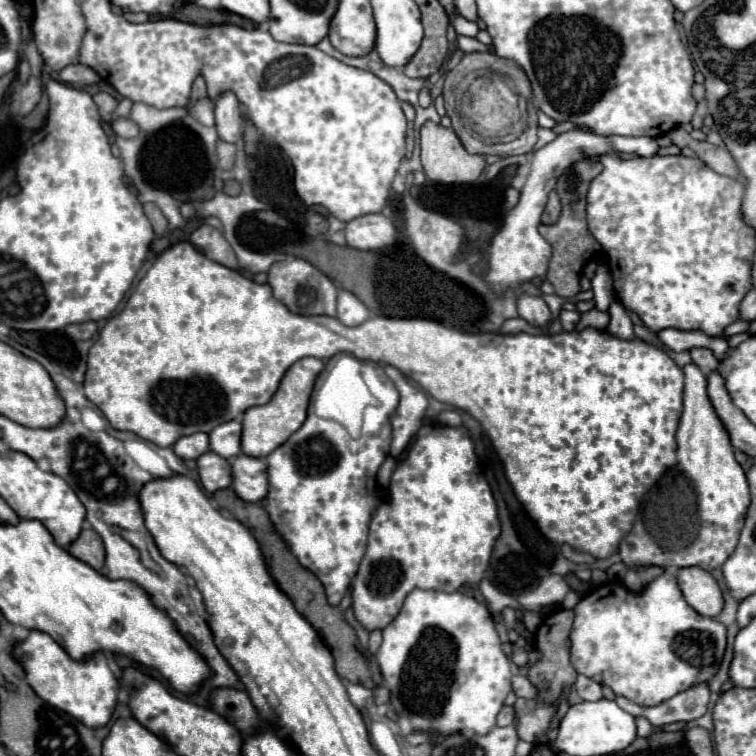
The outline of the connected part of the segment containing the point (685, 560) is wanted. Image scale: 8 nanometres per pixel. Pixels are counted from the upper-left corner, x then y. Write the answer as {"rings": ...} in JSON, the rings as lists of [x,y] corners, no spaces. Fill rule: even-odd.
{"rings":[[[686,364],[684,374],[684,414],[676,436],[678,466],[646,494],[632,532],[620,544],[618,554],[628,568],[700,566],[708,572],[720,568],[738,544],[750,506],[748,480],[708,398],[706,374],[696,364]]]}

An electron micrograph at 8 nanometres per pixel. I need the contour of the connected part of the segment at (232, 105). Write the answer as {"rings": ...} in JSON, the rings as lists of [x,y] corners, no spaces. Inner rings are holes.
{"rings":[[[230,90],[220,92],[214,114],[216,114],[216,130],[220,140],[238,142],[242,138],[242,116],[236,94]]]}

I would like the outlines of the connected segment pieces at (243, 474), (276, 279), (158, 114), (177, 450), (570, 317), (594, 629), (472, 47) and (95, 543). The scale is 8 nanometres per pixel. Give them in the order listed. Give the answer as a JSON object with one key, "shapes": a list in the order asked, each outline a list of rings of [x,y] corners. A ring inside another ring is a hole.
{"shapes":[[[[240,454],[232,464],[232,478],[234,478],[232,486],[236,494],[246,502],[264,500],[264,496],[268,494],[266,464],[262,458]]],[[[290,258],[290,260],[284,260],[284,262],[272,264],[272,268],[268,272],[268,284],[272,286],[274,296],[278,300],[282,300],[296,314],[310,314],[310,316],[312,314],[328,314],[328,316],[334,316],[338,290],[332,284],[330,278],[326,278],[320,270],[316,270],[306,260]]],[[[134,104],[130,118],[140,126],[140,130],[152,132],[158,130],[170,122],[180,120],[182,116],[186,116],[186,108],[166,108],[166,110],[158,110],[150,104]]],[[[202,432],[190,434],[190,436],[182,436],[176,444],[174,444],[174,454],[182,460],[196,460],[200,458],[204,452],[208,452],[208,436]]],[[[562,310],[562,312],[560,312],[560,322],[562,322],[562,328],[564,328],[566,332],[574,330],[576,324],[578,324],[578,320],[580,320],[580,314],[578,314],[576,310],[574,310],[574,312],[570,312],[570,310]]],[[[664,572],[658,580],[654,580],[654,584],[646,586],[646,592],[640,592],[638,596],[626,592],[622,584],[606,584],[582,598],[574,606],[574,614],[576,620],[570,632],[572,666],[578,674],[610,686],[616,696],[624,696],[640,706],[658,706],[694,684],[708,682],[716,674],[726,648],[726,626],[714,618],[700,616],[688,606],[672,572]]],[[[458,36],[458,48],[464,54],[468,54],[468,52],[488,52],[488,46],[484,46],[476,38],[468,38],[468,36]]],[[[82,530],[80,538],[68,548],[68,552],[76,556],[78,560],[90,564],[94,570],[102,570],[104,560],[106,560],[102,538],[94,530]]]]}

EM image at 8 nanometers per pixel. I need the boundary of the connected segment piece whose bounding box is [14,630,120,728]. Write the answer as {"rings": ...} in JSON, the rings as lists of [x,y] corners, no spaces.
{"rings":[[[32,630],[28,638],[14,648],[14,658],[24,666],[28,684],[34,688],[34,692],[48,704],[54,704],[54,708],[70,712],[70,716],[82,720],[82,724],[88,728],[102,728],[110,722],[118,702],[120,680],[116,674],[112,674],[102,652],[90,656],[84,662],[76,662],[48,634]]]}

